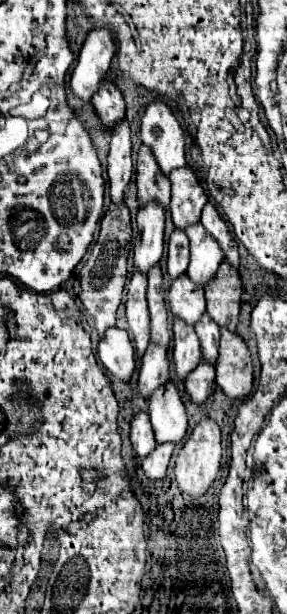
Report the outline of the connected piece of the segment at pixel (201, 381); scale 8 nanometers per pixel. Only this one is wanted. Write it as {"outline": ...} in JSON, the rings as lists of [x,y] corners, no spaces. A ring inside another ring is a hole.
{"outline":[[[200,362],[196,366],[196,370],[186,378],[184,386],[186,386],[186,392],[188,392],[190,400],[194,404],[202,406],[216,388],[216,384],[214,384],[214,366],[210,366],[208,362]]]}

